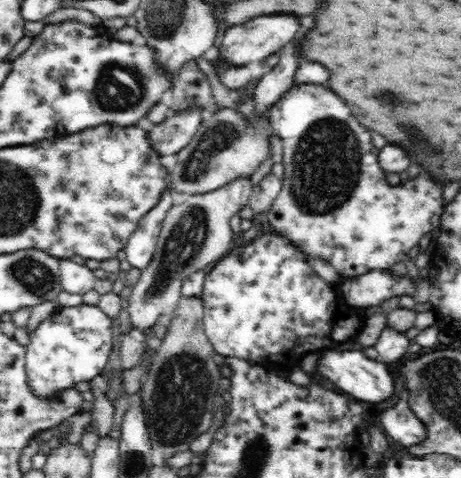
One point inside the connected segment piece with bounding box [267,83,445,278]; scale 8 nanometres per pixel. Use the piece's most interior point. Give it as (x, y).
(334, 202)

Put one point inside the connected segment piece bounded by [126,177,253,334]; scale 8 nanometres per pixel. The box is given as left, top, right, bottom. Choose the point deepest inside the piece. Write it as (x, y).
(196, 234)

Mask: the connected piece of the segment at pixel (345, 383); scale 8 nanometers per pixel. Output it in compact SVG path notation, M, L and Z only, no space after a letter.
M330 349L320 352L320 356L317 371L357 401L381 406L399 393L398 386L393 381L392 372L388 370L388 365L377 359L368 358L358 349Z

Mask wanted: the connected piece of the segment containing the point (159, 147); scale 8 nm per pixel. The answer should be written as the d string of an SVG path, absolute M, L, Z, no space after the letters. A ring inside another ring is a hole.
M190 106L186 110L171 112L163 123L149 126L150 145L161 156L182 152L200 128L203 110L199 106Z

